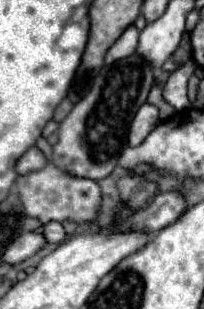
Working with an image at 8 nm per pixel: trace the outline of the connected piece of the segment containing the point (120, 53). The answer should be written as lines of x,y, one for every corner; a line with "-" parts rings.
129,26
121,36
119,40
109,48
107,56
105,56
105,64
111,64
115,60
121,60
121,58
127,58
131,56
135,50
137,50
137,40
139,40
139,30
135,26

